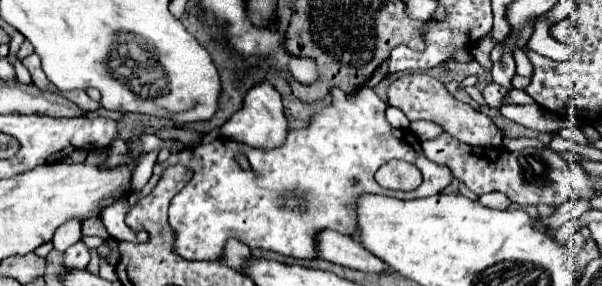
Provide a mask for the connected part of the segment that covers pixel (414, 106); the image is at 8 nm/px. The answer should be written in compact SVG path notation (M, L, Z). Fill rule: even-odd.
M414 72L414 74L404 74L398 80L394 80L388 88L388 104L400 108L408 120L430 120L440 124L450 136L456 140L468 144L468 146L490 146L490 148L500 148L502 144L502 134L500 130L492 124L488 116L482 112L476 112L472 106L458 102L454 96L450 96L444 88L444 84L424 72Z

